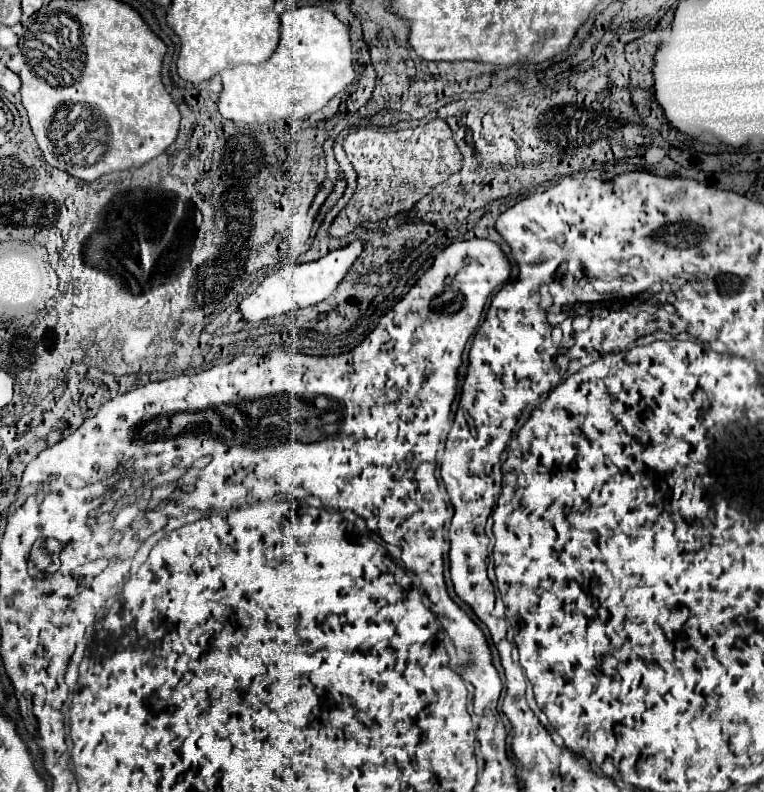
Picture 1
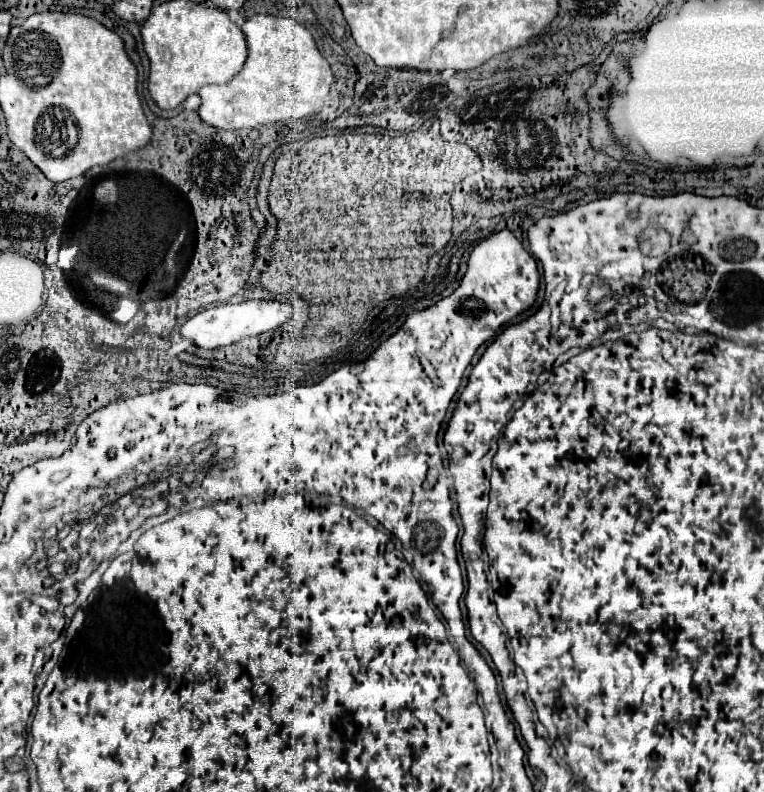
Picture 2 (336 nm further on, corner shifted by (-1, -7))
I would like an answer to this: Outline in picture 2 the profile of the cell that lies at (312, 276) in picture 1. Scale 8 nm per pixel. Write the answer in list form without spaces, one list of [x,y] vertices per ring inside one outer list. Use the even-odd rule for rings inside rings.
[[[242,301],[234,305],[220,305],[190,317],[180,327],[180,335],[184,339],[190,339],[200,349],[218,349],[218,347],[232,345],[240,339],[260,335],[280,327],[296,311],[296,307],[298,303],[278,303],[278,301]]]

